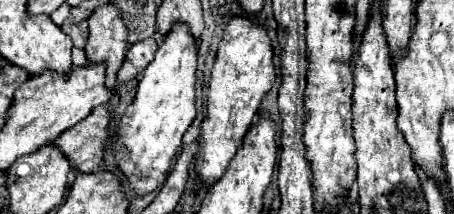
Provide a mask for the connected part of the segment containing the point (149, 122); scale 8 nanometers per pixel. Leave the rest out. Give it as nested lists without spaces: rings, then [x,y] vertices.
[[[176,22],[158,46],[154,60],[142,72],[136,98],[122,114],[112,142],[118,164],[136,194],[160,188],[182,152],[182,136],[196,118],[196,72],[198,40],[190,34],[188,26]]]

